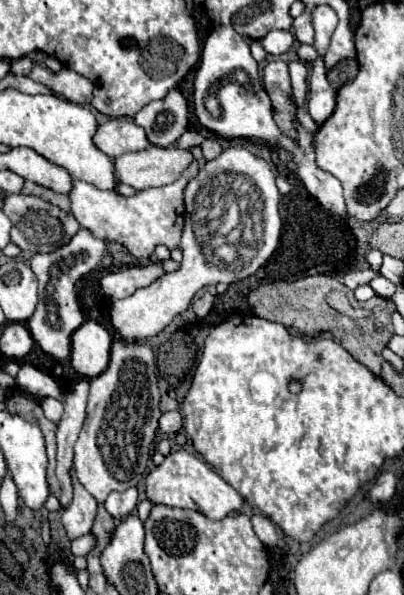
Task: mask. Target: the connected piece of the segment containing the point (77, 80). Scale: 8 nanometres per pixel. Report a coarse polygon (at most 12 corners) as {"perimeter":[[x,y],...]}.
{"perimeter":[[34,65],[28,77],[62,93],[90,105],[94,85],[68,67],[54,73]]}

